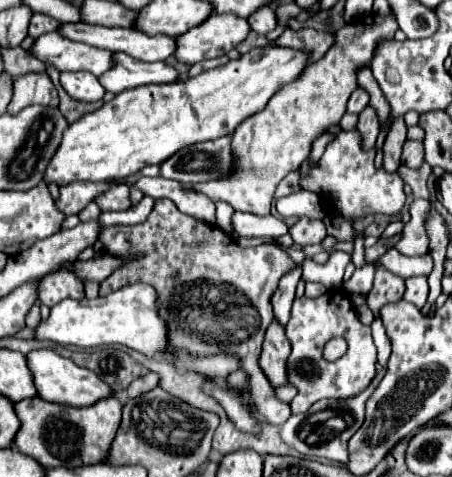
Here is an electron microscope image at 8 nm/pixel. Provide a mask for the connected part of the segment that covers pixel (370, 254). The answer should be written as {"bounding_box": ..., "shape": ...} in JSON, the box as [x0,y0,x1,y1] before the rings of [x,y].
{"bounding_box":[365,233,401,263],"shape":[[[397,233],[397,235],[393,235],[393,237],[381,237],[373,247],[365,249],[365,259],[367,259],[367,263],[373,263],[375,259],[379,259],[379,257],[387,251],[387,245],[385,245],[385,243],[397,243],[399,239],[401,239],[401,233]]]}

